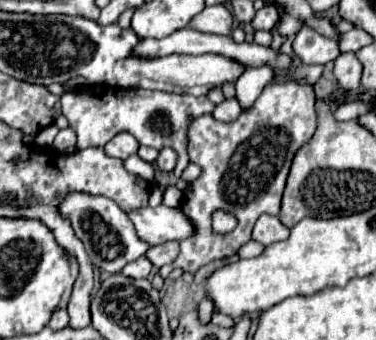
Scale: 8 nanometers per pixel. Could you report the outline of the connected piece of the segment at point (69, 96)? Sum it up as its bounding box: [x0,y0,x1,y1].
[61,87,215,177]

